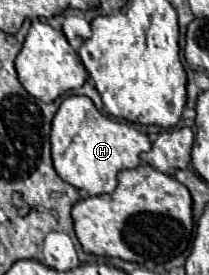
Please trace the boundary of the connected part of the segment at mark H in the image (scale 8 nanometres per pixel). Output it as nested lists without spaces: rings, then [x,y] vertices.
[[[67,97],[51,123],[51,155],[57,175],[75,189],[85,189],[89,195],[113,193],[119,171],[139,167],[139,155],[149,149],[151,141],[145,133],[129,123],[103,115],[89,97]]]

